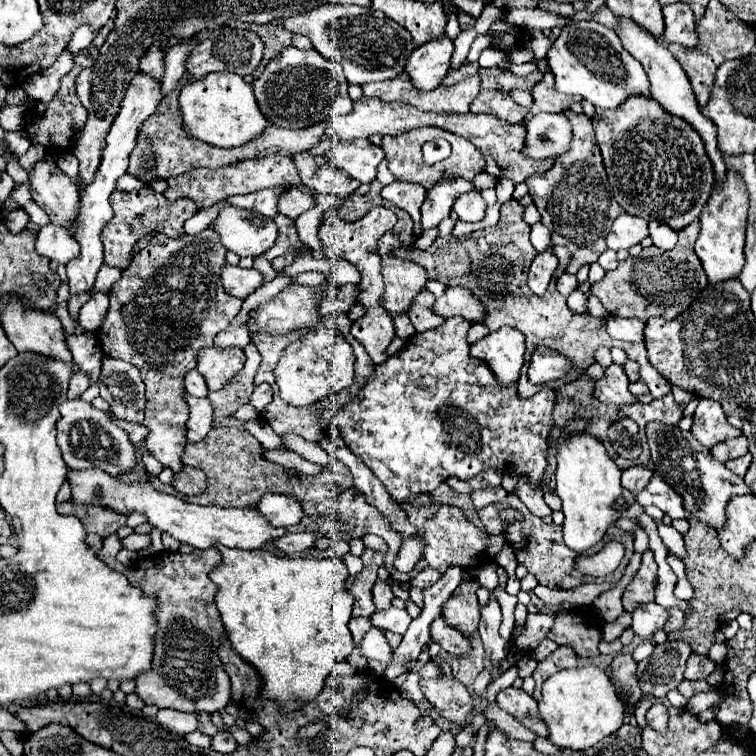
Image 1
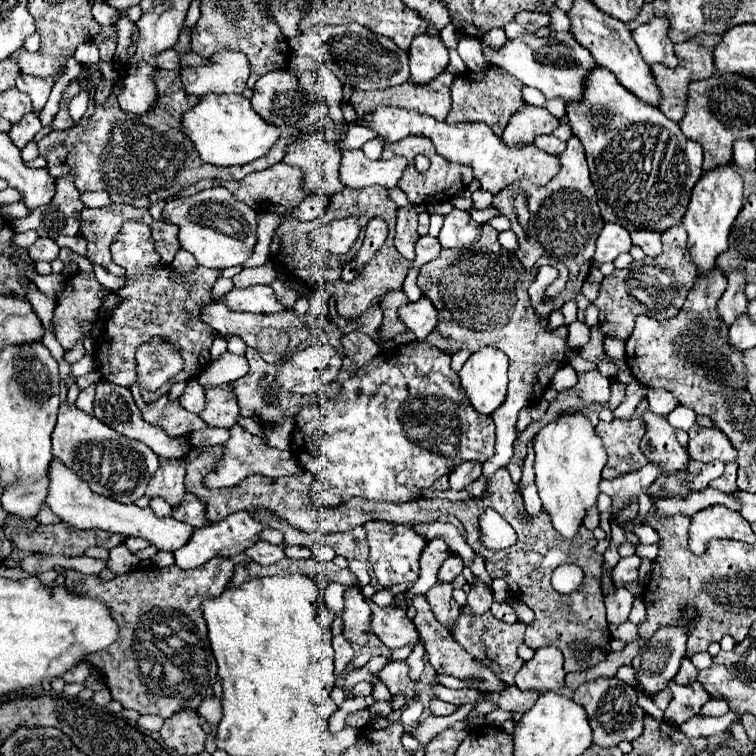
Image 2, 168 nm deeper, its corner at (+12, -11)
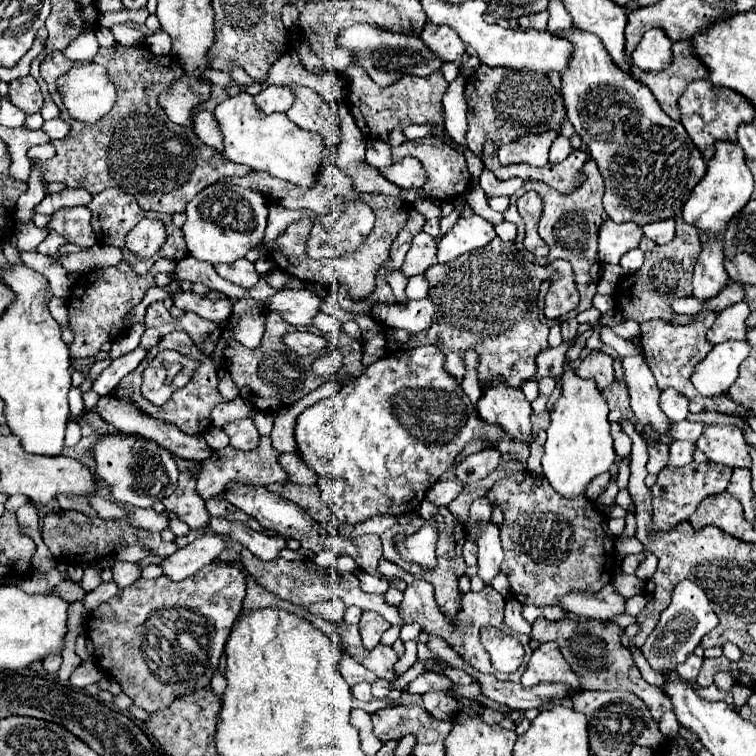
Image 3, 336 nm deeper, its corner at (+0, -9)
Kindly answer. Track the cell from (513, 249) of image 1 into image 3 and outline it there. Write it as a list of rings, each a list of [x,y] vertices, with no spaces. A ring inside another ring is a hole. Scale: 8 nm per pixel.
[[[496,236],[490,244],[474,252],[468,252],[452,262],[434,264],[424,274],[430,282],[430,298],[434,300],[436,314],[432,318],[432,326],[420,332],[410,344],[402,344],[402,348],[414,348],[420,344],[440,346],[446,354],[448,372],[458,382],[464,378],[464,374],[460,374],[460,368],[464,368],[464,352],[468,348],[474,348],[480,356],[478,378],[482,384],[492,374],[502,374],[508,384],[520,388],[526,380],[530,380],[536,374],[538,370],[536,356],[548,350],[548,326],[538,320],[538,306],[536,306],[538,288],[544,282],[544,278],[548,278],[548,266],[526,262],[522,254],[516,250],[514,242],[504,242]]]

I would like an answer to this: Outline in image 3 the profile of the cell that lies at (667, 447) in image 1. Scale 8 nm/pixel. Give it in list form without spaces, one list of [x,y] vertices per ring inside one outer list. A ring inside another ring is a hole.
[[[638,354],[622,358],[622,368],[626,386],[630,390],[630,408],[638,420],[638,426],[652,426],[660,438],[668,438],[672,420],[666,418],[658,406],[662,392],[656,386],[656,380],[644,362],[644,356]]]

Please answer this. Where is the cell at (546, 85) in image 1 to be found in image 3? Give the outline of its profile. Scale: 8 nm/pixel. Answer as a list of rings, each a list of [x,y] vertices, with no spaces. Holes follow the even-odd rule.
[[[556,130],[524,134],[516,142],[500,146],[498,158],[502,164],[526,162],[532,166],[546,166],[548,164],[548,150],[550,150],[550,144],[554,142],[554,138],[558,138]]]

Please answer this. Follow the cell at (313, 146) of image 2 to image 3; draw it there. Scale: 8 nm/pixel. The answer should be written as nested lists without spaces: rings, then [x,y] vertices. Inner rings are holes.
[[[290,86],[296,94],[294,106],[286,112],[288,118],[302,130],[320,134],[324,140],[324,160],[332,162],[332,154],[340,144],[340,124],[332,106],[314,90]]]

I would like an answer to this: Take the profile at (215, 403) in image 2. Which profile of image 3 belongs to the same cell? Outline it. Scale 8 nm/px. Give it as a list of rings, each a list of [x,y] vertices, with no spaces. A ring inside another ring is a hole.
[[[252,418],[234,420],[224,426],[224,432],[228,434],[232,448],[238,448],[238,450],[252,450],[258,446],[258,440],[260,440],[260,434]]]

